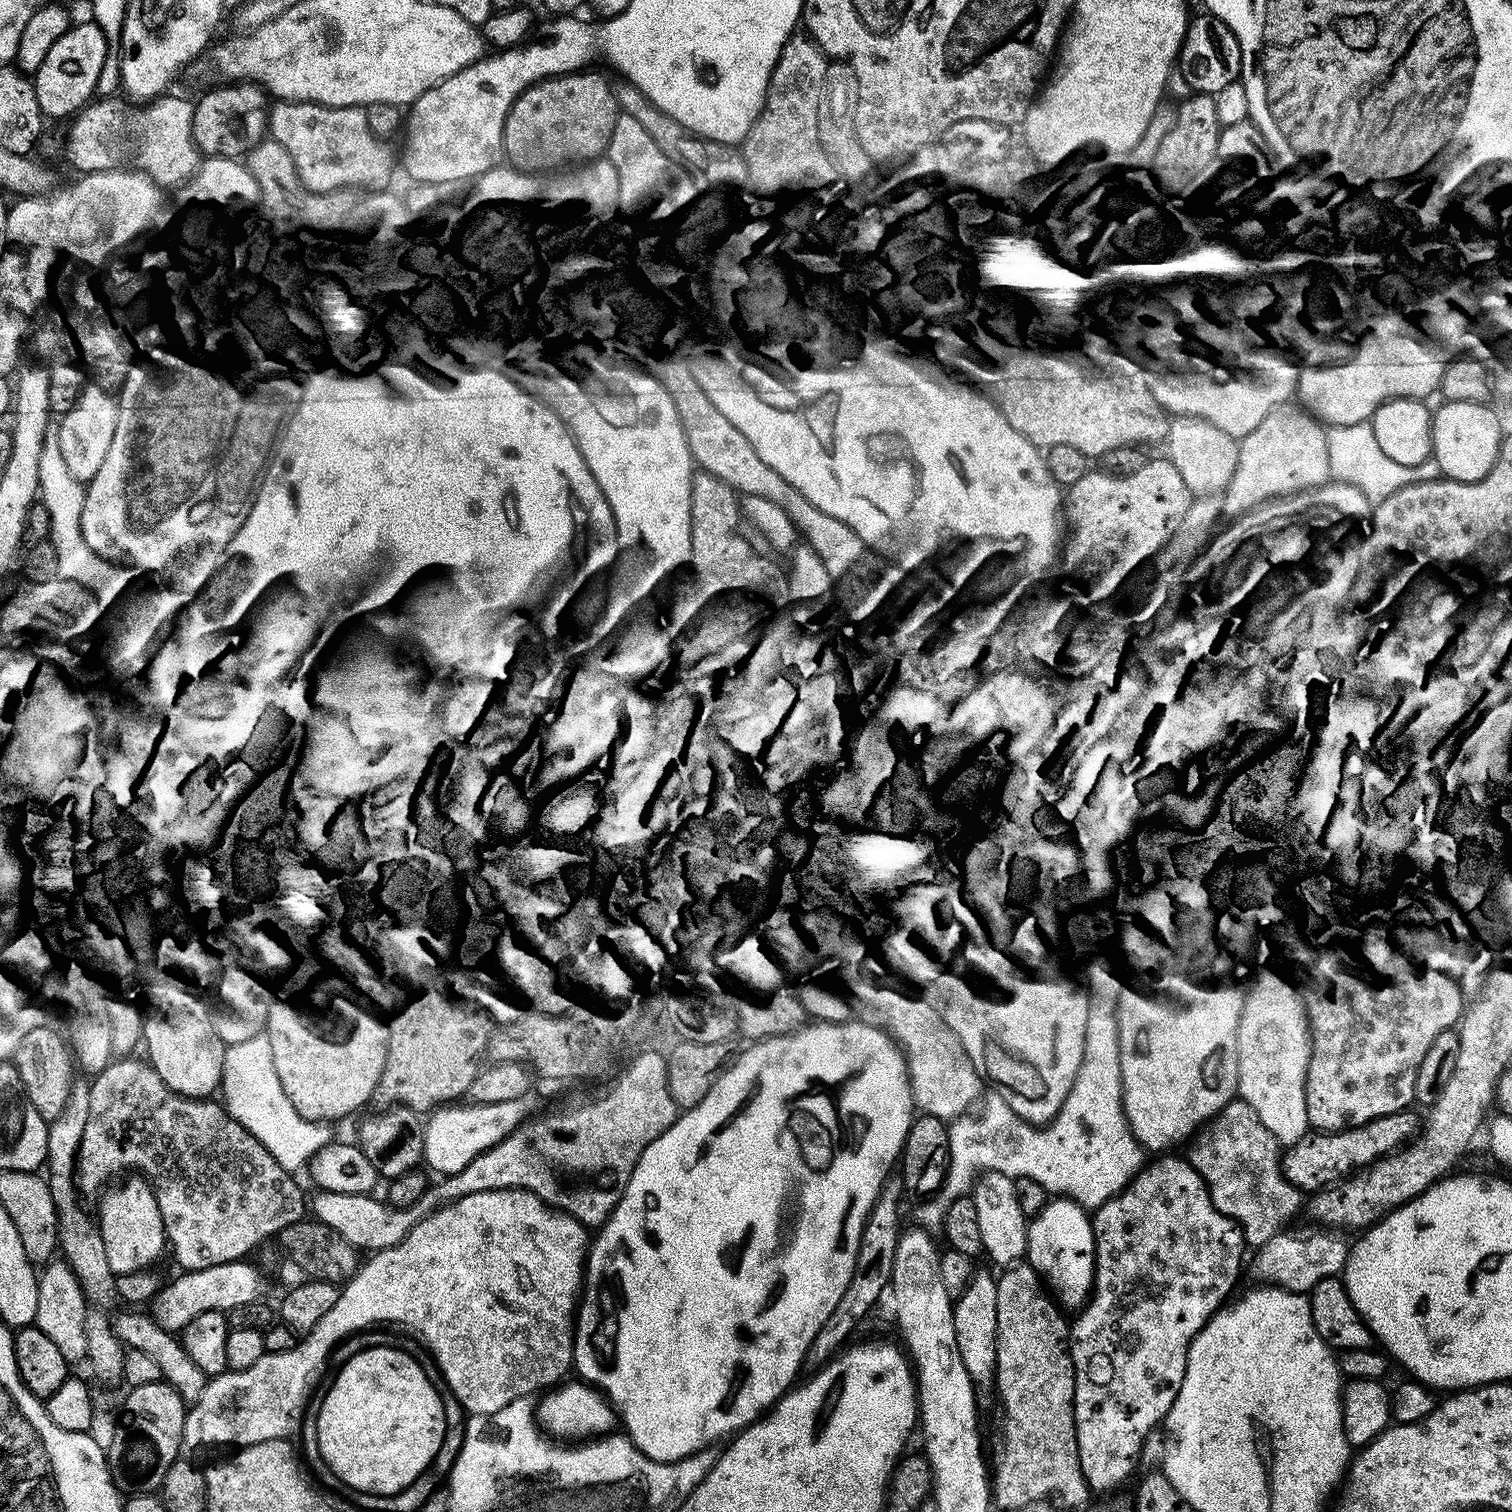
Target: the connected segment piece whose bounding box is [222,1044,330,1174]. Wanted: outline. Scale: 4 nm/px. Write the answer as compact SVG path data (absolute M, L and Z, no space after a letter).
M227 1045L223 1053L222 1100L228 1113L242 1127L250 1130L250 1134L254 1134L254 1138L258 1138L258 1142L262 1142L262 1146L266 1146L266 1150L277 1162L292 1174L296 1172L295 1168L303 1169L316 1152L330 1144L329 1125L302 1118L298 1110L294 1110L290 1098L286 1098L286 1090L282 1090L282 1082L278 1082L278 1074L274 1070L271 1056L267 1051L260 1049L259 1052L252 1047L256 1046Z

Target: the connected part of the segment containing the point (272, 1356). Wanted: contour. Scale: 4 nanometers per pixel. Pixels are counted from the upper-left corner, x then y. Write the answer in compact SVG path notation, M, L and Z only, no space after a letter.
M507 1188L506 1190L466 1194L462 1198L453 1200L451 1204L439 1205L436 1211L428 1213L424 1219L418 1221L406 1234L406 1238L402 1238L402 1242L369 1255L367 1257L369 1260L366 1261L365 1259L359 1265L359 1271L356 1275L340 1288L340 1297L336 1305L322 1317L322 1322L318 1322L318 1326L314 1326L314 1330L307 1333L294 1347L285 1352L265 1352L264 1356L258 1358L256 1364L252 1364L250 1368L246 1368L244 1371L229 1370L211 1377L201 1388L199 1398L193 1401L192 1407L189 1407L187 1418L184 1419L183 1442L181 1444L183 1451L185 1453L194 1452L202 1456L212 1454L218 1450L239 1450L248 1445L257 1445L258 1442L283 1440L291 1437L299 1429L300 1421L304 1419L304 1410L313 1395L312 1387L314 1389L317 1387L318 1381L329 1363L332 1351L336 1349L341 1340L351 1336L354 1332L363 1332L369 1326L405 1324L406 1327L413 1328L413 1330L408 1330L422 1338L428 1351L435 1356L440 1364L439 1375L442 1377L443 1383L448 1384L450 1390L454 1390L454 1394L463 1406L465 1413L472 1416L493 1416L495 1412L502 1410L502 1406L506 1406L515 1400L531 1397L533 1395L531 1392L536 1392L539 1388L548 1390L559 1385L565 1379L563 1376L567 1372L571 1373L574 1368L572 1363L574 1321L578 1311L578 1301L582 1296L584 1265L588 1259L588 1249L590 1247L590 1232L589 1236L588 1232L589 1229L583 1222L575 1220L567 1212L553 1208L551 1204L545 1204L544 1201L539 1200L533 1192L529 1192L526 1188Z

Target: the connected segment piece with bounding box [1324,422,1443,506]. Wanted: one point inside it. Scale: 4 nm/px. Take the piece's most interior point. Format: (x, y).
(1354, 456)

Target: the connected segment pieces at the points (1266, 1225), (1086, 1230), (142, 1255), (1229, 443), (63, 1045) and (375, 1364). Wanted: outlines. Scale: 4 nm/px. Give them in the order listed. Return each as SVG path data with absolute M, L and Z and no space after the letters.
M1231 1100L1191 1137L1187 1148L1186 1159L1208 1183L1217 1208L1240 1225L1249 1249L1255 1250L1270 1242L1270 1238L1285 1231L1291 1225L1288 1223L1302 1212L1302 1193L1285 1178L1280 1165L1280 1141L1266 1130L1262 1118L1254 1114L1254 1106L1246 1101Z
M1056 1198L1028 1220L1026 1263L1036 1271L1061 1309L1079 1310L1092 1295L1096 1243L1089 1213L1067 1198Z
M139 1179L128 1180L117 1188L109 1187L99 1197L101 1200L98 1231L102 1234L102 1242L106 1246L110 1270L114 1270L117 1276L151 1269L151 1264L166 1252L164 1223L156 1201L156 1193L147 1179Z
M1176 416L1168 426L1167 444L1167 459L1178 469L1178 474L1182 474L1193 497L1216 496L1236 480L1240 446L1237 437L1218 430L1218 426L1194 416Z
M41 1026L30 1030L22 1042L18 1042L14 1063L18 1070L18 1078L22 1078L22 1086L26 1090L26 1098L30 1098L30 1106L42 1114L46 1121L52 1121L66 1110L66 1102L70 1098L70 1090L74 1083L74 1057L72 1049L65 1037L60 1036L49 1026Z
M385 1346L382 1348L367 1348L354 1358L350 1358L335 1373L333 1382L323 1393L322 1399L328 1403L328 1457L325 1465L344 1484L349 1484L349 1489L358 1492L373 1492L376 1496L392 1496L395 1492L401 1492L403 1488L410 1488L421 1479L420 1475L427 1473L432 1466L432 1459L438 1454L438 1450L444 1441L444 1404L440 1400L437 1385L432 1385L433 1377L425 1372L424 1367L416 1361L416 1358L408 1352L403 1352L399 1346Z

